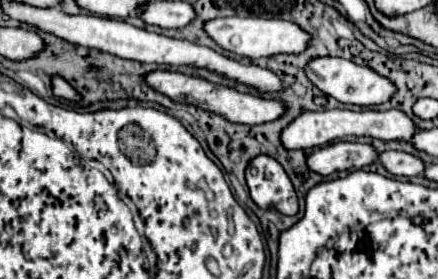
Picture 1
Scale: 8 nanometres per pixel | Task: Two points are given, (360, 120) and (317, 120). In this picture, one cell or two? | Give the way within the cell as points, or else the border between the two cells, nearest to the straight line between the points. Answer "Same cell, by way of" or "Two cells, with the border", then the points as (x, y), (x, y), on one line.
Same cell, by way of (340, 117)

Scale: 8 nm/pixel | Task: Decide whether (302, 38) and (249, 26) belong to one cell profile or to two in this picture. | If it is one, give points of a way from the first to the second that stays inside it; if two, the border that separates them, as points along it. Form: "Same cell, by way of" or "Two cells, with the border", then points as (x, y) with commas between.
Same cell, by way of (276, 32)

